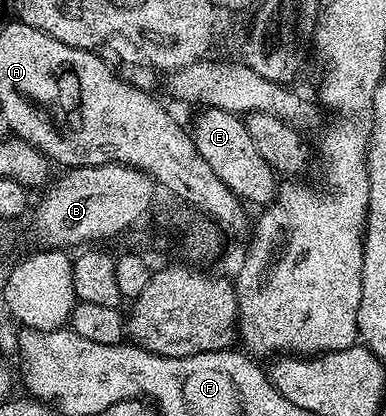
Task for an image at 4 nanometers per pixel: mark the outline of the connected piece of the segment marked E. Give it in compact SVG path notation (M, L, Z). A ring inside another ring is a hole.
M209 107L200 110L195 119L193 138L197 145L197 153L205 157L205 161L229 185L234 195L238 195L244 204L259 203L266 205L274 200L277 190L277 174L265 159L261 157L254 141L249 137L244 120L234 111Z

